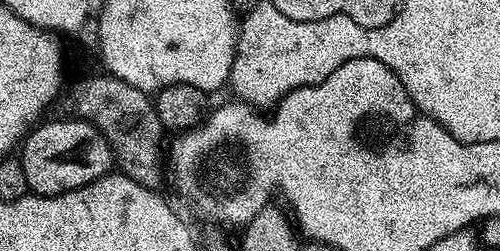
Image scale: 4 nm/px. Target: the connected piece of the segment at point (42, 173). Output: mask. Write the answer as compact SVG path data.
M64 118L68 119L56 119L53 123L41 122L22 140L18 158L22 170L26 172L26 185L31 194L61 195L82 189L113 170L112 146L103 133L84 119Z

